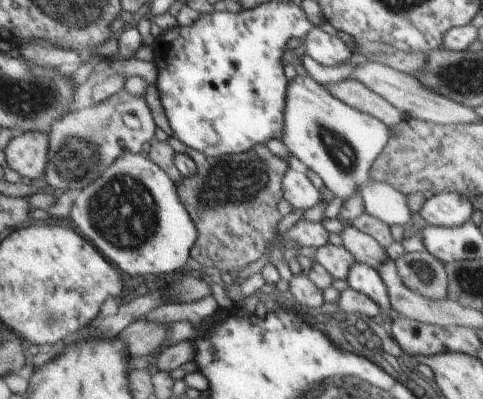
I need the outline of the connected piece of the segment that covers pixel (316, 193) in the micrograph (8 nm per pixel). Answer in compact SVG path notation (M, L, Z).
M288 168L282 179L282 194L284 200L296 210L309 210L323 202L319 189L309 180L307 174Z

